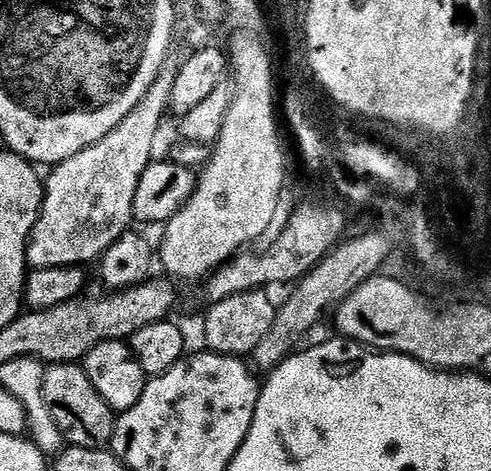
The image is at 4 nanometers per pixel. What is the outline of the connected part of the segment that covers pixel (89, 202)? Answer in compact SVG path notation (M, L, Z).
M175 71L160 72L155 84L150 86L146 98L130 112L114 128L106 138L94 142L86 150L74 154L55 165L52 172L46 176L44 185L44 205L40 211L38 222L34 226L32 236L28 240L28 263L33 269L37 268L74 268L88 266L88 263L99 261L105 250L125 232L133 223L132 207L134 194L138 191L138 182L142 179L142 170L154 159L152 151L156 148L156 135L160 132L160 123L170 112L170 94L173 93Z

